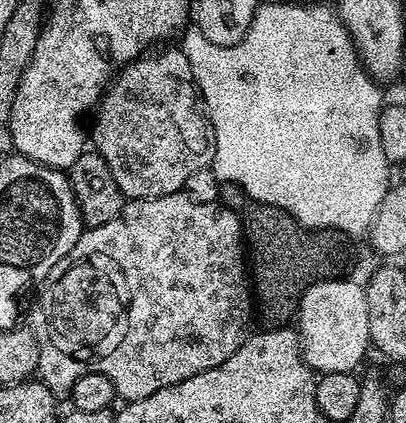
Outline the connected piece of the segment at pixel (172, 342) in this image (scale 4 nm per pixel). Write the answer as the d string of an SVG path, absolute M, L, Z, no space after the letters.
M184 192L126 201L115 220L107 220L107 224L91 226L82 232L71 252L67 252L67 256L63 256L63 260L59 260L59 264L51 268L45 281L40 283L39 293L36 295L37 303L33 306L31 329L41 345L42 359L49 360L52 354L65 358L57 370L58 376L65 384L72 383L74 378L89 372L99 372L107 376L107 380L115 384L117 398L125 402L143 400L143 396L151 396L151 392L159 392L159 388L167 388L171 384L179 384L179 380L187 380L187 376L207 372L207 368L219 368L219 364L223 364L223 360L233 354L234 346L241 342L248 318L246 291L249 288L250 275L247 273L247 250L244 245L241 247L241 244L243 245L243 231L240 219L235 212L217 202L197 202Z

